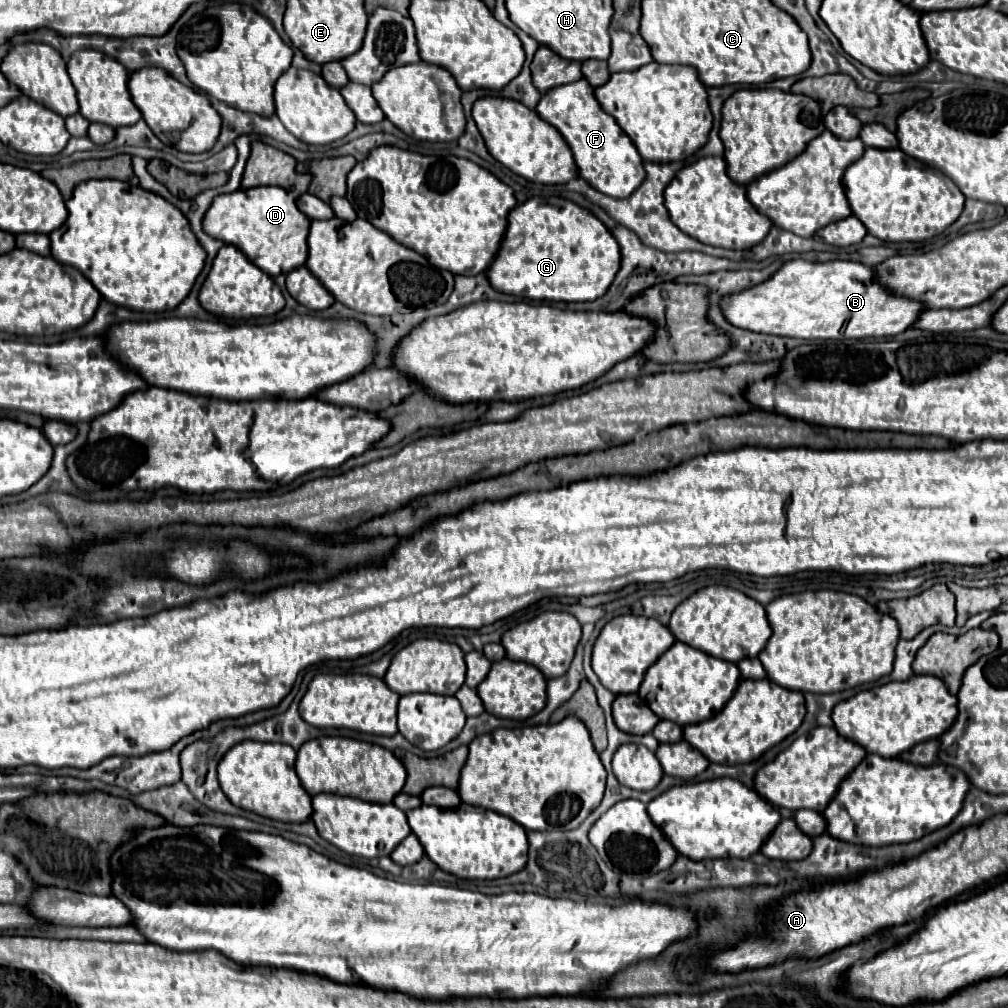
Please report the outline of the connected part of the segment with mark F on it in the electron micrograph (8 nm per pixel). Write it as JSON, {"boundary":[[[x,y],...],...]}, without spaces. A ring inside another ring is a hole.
{"boundary":[[[586,79],[550,89],[540,99],[536,111],[544,121],[554,125],[562,133],[572,149],[580,177],[586,179],[600,193],[624,199],[630,197],[644,181],[646,171],[638,149],[634,147],[630,137],[618,127],[616,119],[602,111],[600,103],[594,99],[594,89],[590,87],[590,83],[586,83]]]}

